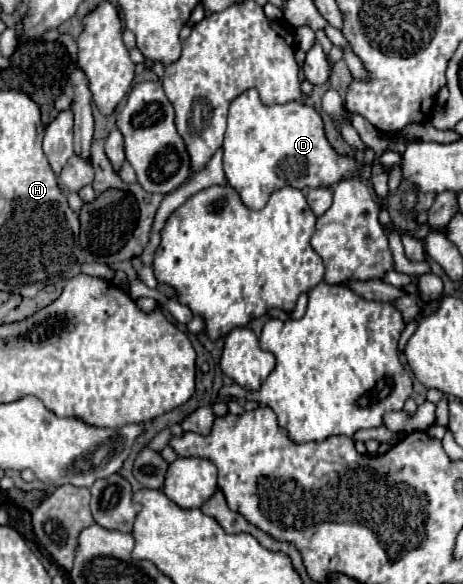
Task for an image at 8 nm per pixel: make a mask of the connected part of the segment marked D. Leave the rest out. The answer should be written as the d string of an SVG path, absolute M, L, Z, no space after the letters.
M254 88L232 100L222 146L226 180L240 194L240 200L252 210L264 208L270 194L284 186L298 190L332 188L346 178L360 176L364 168L362 160L338 154L330 146L324 122L312 106L304 102L264 106Z

